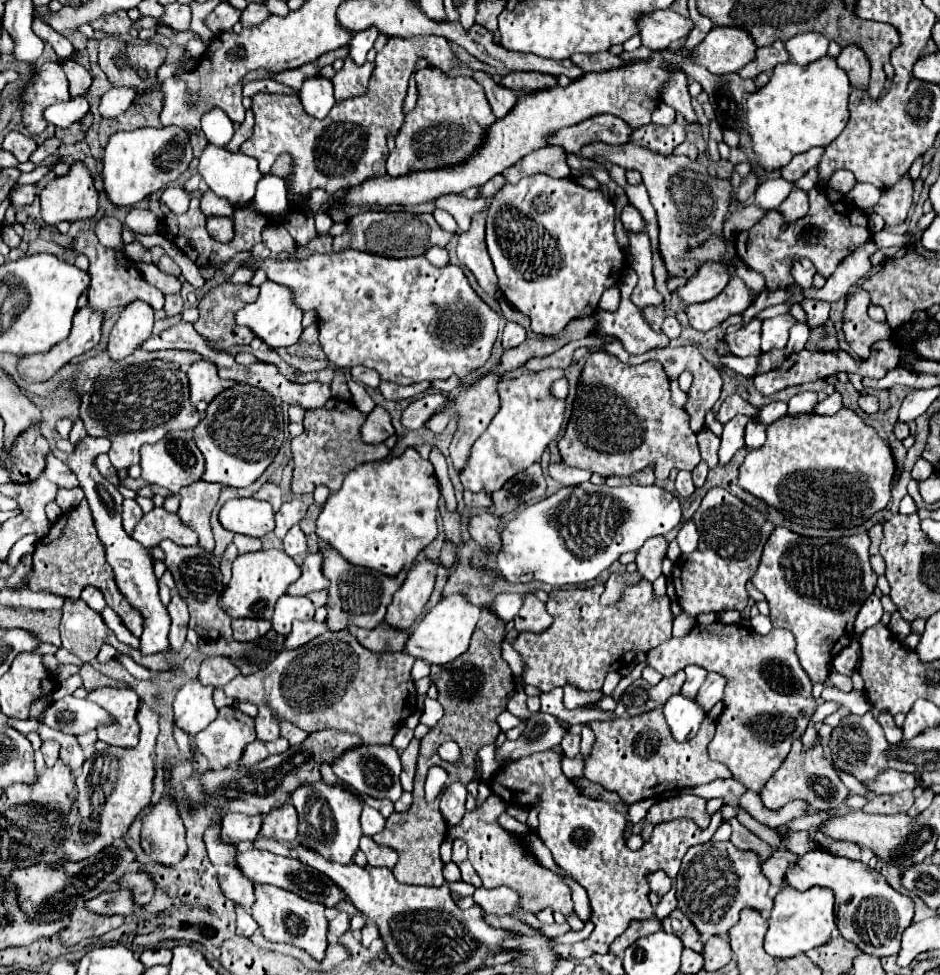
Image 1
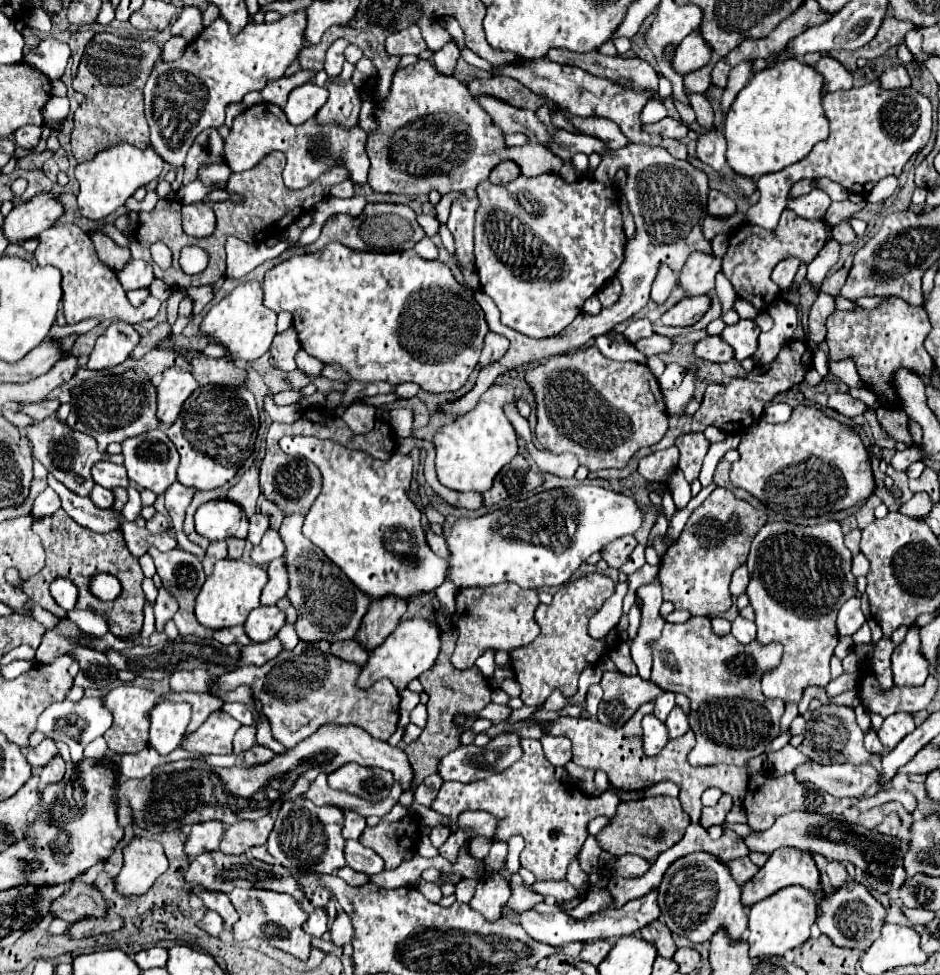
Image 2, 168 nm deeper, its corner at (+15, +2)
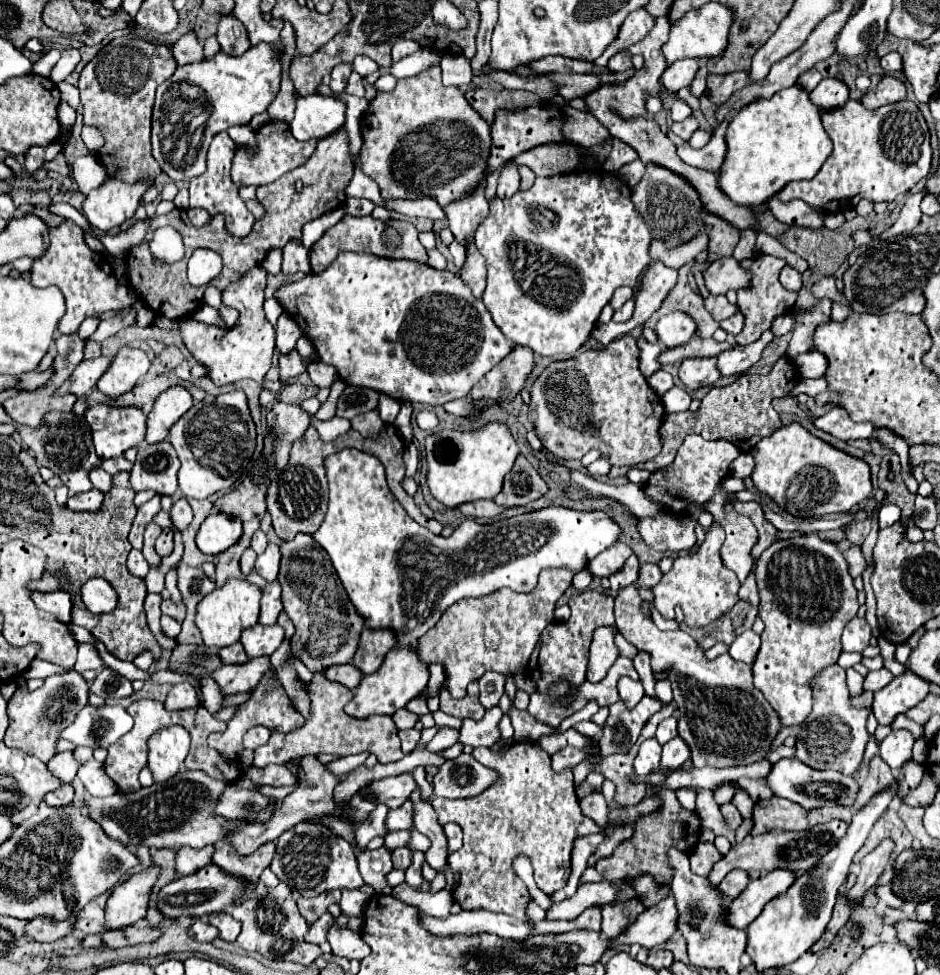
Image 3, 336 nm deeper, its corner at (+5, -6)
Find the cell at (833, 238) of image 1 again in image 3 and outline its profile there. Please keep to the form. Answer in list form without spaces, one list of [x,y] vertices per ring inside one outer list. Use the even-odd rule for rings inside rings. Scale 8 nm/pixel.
[[[757,255],[755,259],[743,261],[741,265],[747,267],[747,269],[751,269],[751,273],[753,273],[753,285],[751,285],[751,289],[737,291],[737,297],[739,297],[737,307],[745,315],[745,327],[743,327],[741,335],[735,337],[735,343],[737,345],[749,345],[749,343],[757,341],[761,337],[761,333],[771,327],[771,323],[773,323],[773,319],[777,315],[787,313],[795,305],[798,293],[783,289],[783,285],[779,283],[779,269],[785,267],[783,259],[769,257],[769,255]]]

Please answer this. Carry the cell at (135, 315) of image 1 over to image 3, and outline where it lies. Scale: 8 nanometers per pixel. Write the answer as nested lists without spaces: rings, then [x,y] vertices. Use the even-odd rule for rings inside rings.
[[[121,347],[113,363],[109,365],[107,373],[103,373],[103,377],[99,379],[97,389],[105,393],[107,397],[117,399],[119,395],[131,391],[141,381],[141,377],[147,373],[147,369],[149,369],[149,359],[145,351]]]

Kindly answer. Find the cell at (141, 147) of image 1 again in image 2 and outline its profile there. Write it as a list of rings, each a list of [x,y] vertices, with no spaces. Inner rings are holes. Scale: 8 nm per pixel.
[[[125,141],[99,151],[91,161],[79,163],[75,169],[75,177],[81,185],[81,191],[77,195],[81,215],[93,221],[105,219],[115,209],[125,205],[125,201],[133,197],[133,193],[139,187],[145,187],[147,183],[157,179],[163,171],[163,165],[165,165],[163,157],[151,145],[147,145],[145,149],[139,149]]]

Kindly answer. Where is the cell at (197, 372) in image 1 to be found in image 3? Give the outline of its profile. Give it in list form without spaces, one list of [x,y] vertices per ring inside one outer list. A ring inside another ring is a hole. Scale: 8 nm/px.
[[[171,387],[161,393],[147,415],[147,443],[159,443],[167,437],[167,429],[193,405],[193,399],[187,389]]]

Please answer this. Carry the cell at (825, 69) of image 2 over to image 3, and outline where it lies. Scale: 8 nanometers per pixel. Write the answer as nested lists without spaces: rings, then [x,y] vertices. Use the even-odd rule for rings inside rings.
[[[823,79],[813,91],[811,91],[811,103],[817,105],[819,109],[831,111],[831,109],[839,109],[847,103],[849,99],[849,89],[847,85],[843,85],[843,81],[839,79]]]

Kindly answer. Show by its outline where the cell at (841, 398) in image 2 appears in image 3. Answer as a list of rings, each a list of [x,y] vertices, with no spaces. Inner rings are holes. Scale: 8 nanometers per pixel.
[[[831,409],[827,411],[823,417],[817,417],[813,421],[813,425],[825,433],[831,433],[833,437],[841,439],[841,441],[853,441],[853,439],[867,439],[869,433],[873,431],[873,425],[867,423],[859,423],[855,425],[845,413],[843,409]]]

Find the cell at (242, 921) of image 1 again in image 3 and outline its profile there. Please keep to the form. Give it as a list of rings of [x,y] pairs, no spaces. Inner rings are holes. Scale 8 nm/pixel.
[[[207,917],[197,919],[197,921],[195,921],[195,923],[193,923],[189,929],[191,929],[193,939],[197,939],[197,941],[213,941],[213,939],[217,937],[215,927],[213,927],[213,925],[209,925]]]

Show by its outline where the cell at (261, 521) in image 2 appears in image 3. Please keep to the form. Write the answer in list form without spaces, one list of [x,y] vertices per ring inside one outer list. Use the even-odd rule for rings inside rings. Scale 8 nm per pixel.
[[[257,529],[257,531],[253,533],[253,537],[251,537],[251,549],[253,549],[255,553],[263,553],[265,547],[267,547],[267,535],[265,535],[261,529]]]

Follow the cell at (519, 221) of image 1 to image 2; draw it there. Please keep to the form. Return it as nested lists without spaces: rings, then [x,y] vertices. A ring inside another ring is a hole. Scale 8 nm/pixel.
[[[547,173],[537,177],[521,175],[505,185],[483,181],[477,185],[477,197],[475,269],[481,279],[481,289],[499,307],[501,323],[527,337],[541,339],[561,333],[581,313],[585,299],[613,279],[623,263],[627,237],[621,225],[617,189],[613,187],[605,187],[587,177],[565,183],[559,175]]]

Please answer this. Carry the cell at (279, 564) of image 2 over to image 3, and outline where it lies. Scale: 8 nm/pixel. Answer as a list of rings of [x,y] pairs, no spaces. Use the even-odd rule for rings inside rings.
[[[267,583],[263,589],[261,597],[261,613],[259,613],[259,623],[261,625],[273,625],[277,621],[277,615],[283,611],[281,605],[281,589],[279,583]]]

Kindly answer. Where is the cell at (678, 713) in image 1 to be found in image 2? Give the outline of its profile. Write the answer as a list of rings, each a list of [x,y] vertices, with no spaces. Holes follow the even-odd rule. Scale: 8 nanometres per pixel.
[[[649,713],[643,717],[643,749],[647,755],[657,755],[669,741],[669,729],[667,725],[655,717],[655,713]]]

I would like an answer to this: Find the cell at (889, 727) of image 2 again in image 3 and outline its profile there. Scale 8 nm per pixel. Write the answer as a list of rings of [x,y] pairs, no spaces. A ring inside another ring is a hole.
[[[893,729],[881,743],[879,743],[879,757],[891,767],[893,775],[899,773],[901,765],[911,759],[913,749],[913,735],[905,729]]]

